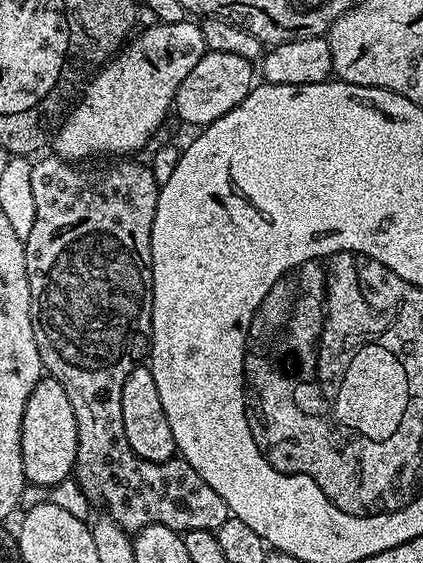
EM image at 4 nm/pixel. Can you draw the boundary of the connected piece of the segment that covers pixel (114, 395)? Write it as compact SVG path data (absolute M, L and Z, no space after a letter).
M49 154L45 160L36 160L30 174L30 186L34 190L34 210L36 221L34 230L30 230L30 238L24 241L26 254L26 278L30 282L30 310L32 311L32 325L34 338L38 342L38 354L44 363L44 371L53 376L66 390L66 398L70 398L70 406L74 406L74 418L78 426L78 450L76 451L76 466L74 478L80 483L82 490L93 502L101 500L103 511L118 522L130 534L151 524L161 524L178 533L185 533L189 528L216 529L226 522L230 515L226 502L206 486L206 478L194 470L182 458L173 458L162 462L150 462L146 458L138 458L134 450L130 450L130 442L126 442L126 430L122 426L122 386L126 386L126 378L134 367L132 352L147 353L152 338L152 223L158 206L158 194L161 185L157 184L151 167L147 163L139 164L136 158L120 158L109 168L82 168L79 163L60 159L55 154Z

